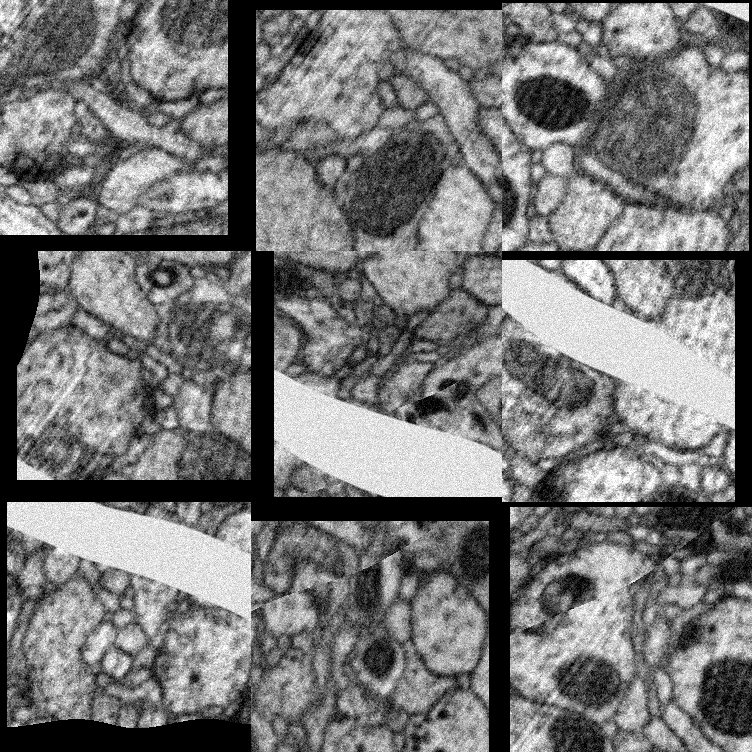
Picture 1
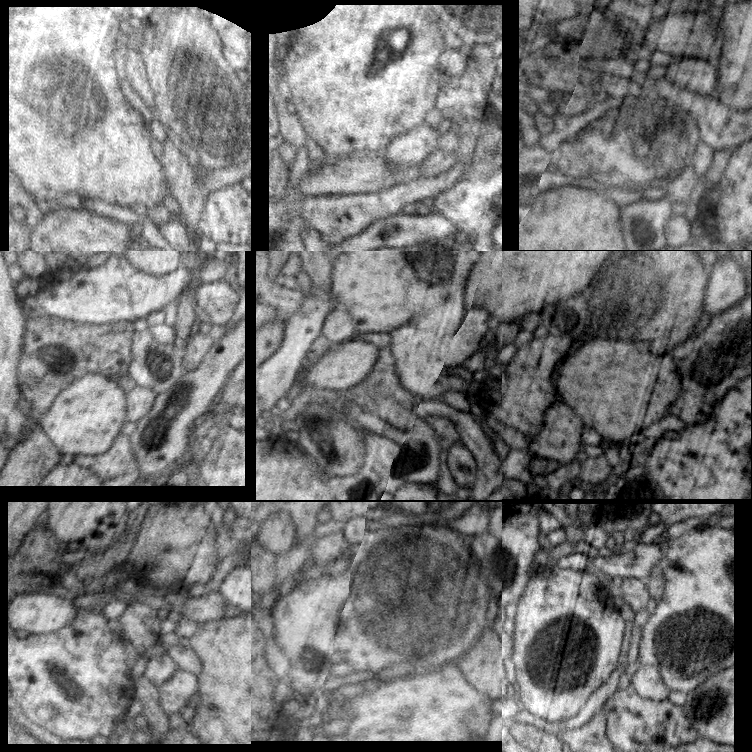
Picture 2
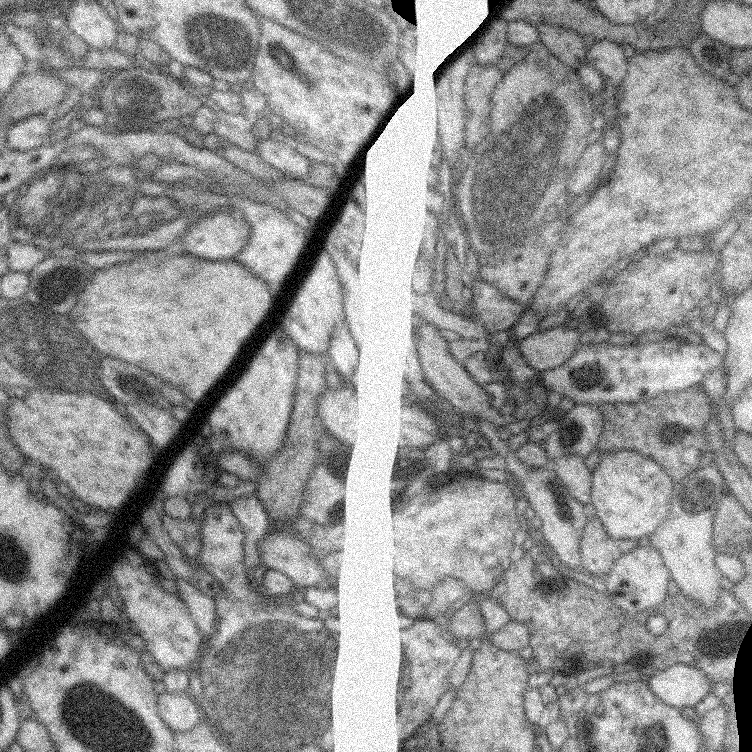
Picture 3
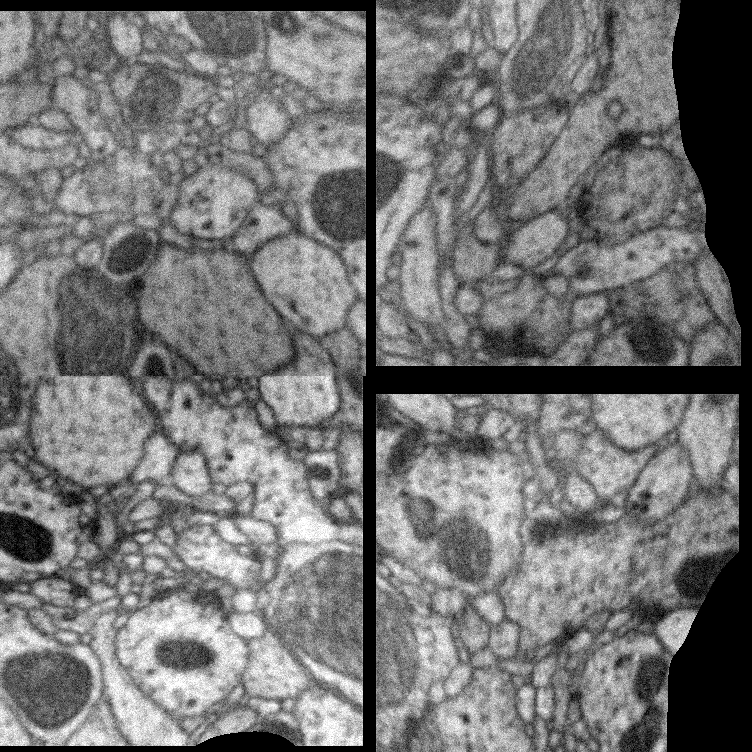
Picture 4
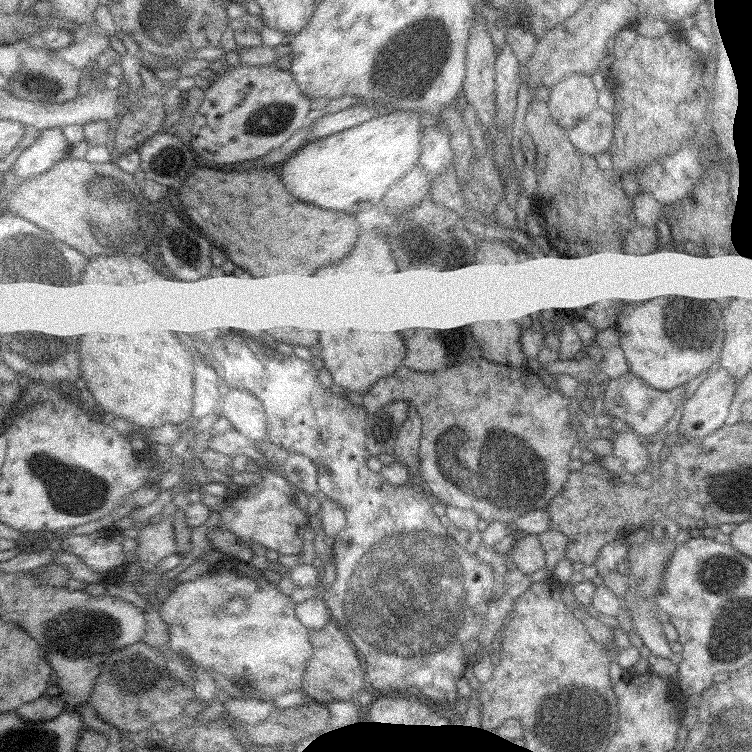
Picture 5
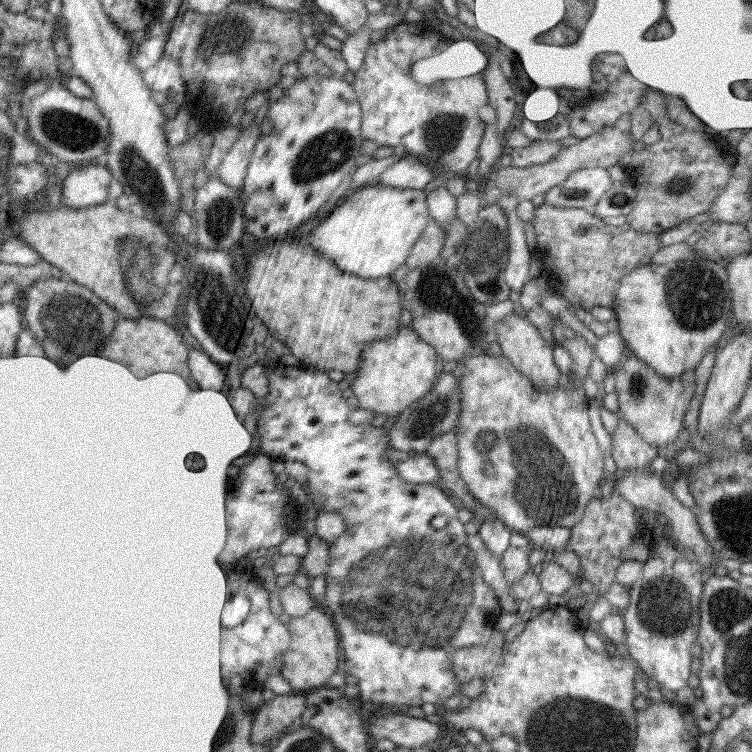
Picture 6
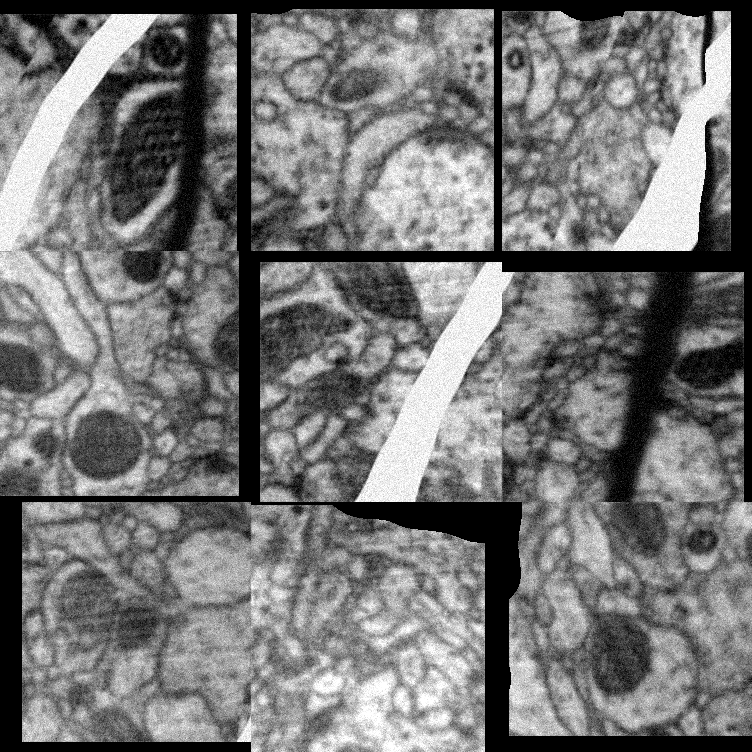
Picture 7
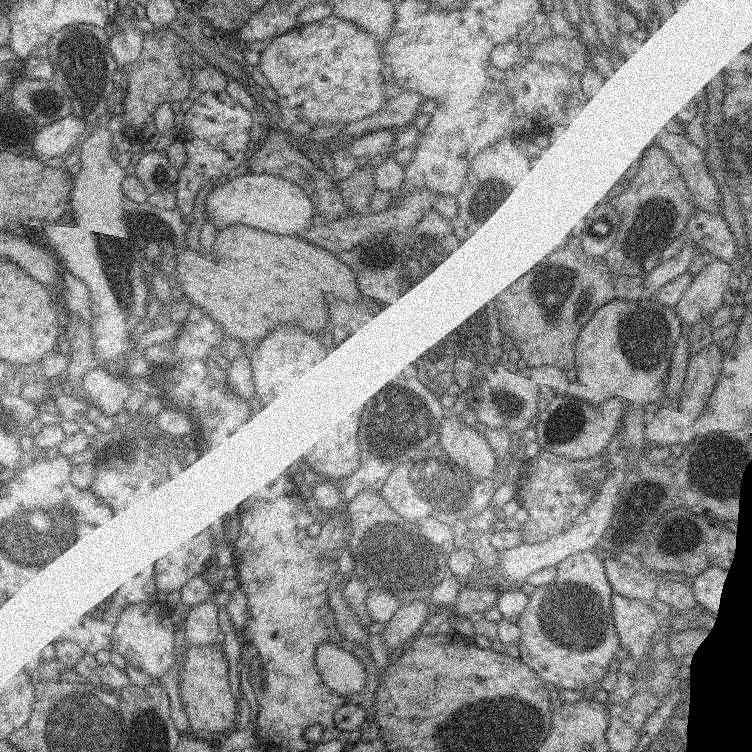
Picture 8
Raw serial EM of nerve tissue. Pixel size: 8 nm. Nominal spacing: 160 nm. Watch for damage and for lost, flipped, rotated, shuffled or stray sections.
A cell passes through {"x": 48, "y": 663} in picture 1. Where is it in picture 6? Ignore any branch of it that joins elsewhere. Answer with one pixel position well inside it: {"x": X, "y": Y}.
{"x": 569, "y": 707}

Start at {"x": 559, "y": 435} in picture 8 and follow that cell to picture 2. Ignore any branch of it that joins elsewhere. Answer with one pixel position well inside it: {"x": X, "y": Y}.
{"x": 116, "y": 466}

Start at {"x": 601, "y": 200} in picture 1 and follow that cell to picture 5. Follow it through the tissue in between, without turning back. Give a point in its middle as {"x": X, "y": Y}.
{"x": 337, "y": 672}

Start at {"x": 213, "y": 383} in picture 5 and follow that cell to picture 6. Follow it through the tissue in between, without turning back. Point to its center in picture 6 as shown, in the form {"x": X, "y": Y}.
{"x": 208, "y": 375}

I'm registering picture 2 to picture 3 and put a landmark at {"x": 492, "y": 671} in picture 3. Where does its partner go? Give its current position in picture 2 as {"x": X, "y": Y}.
{"x": 239, "y": 643}

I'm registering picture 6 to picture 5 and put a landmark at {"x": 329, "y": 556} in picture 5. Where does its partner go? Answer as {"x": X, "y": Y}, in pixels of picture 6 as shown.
{"x": 322, "y": 548}

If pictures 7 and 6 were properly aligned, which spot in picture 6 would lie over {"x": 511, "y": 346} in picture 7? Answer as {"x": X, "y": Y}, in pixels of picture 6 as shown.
{"x": 347, "y": 461}

